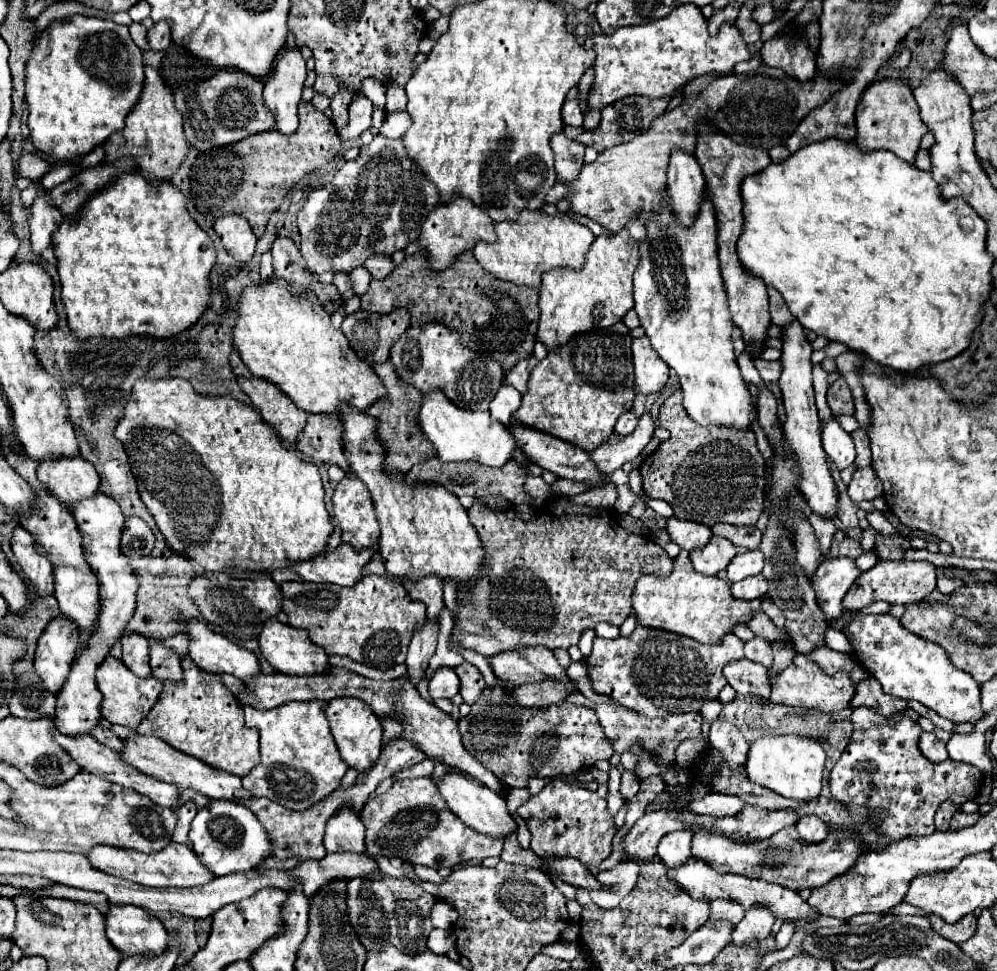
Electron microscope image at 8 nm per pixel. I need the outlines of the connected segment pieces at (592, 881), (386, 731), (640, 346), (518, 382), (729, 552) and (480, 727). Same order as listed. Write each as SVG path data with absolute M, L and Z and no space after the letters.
M549 859L549 861L545 861L545 865L551 869L551 875L563 879L569 885L585 887L585 889L599 889L597 879L587 871L587 867L583 867L575 859L561 859L561 861Z
M383 721L383 743L397 739L401 733L401 725L393 723L393 721Z
M647 337L633 339L633 367L637 395L655 393L669 379L669 365L657 355L657 351L653 351Z
M527 355L527 357L519 359L519 361L513 365L513 369L507 371L507 375L505 375L505 383L507 383L507 385L513 385L517 391L525 393L525 391L527 391L527 379L529 379L529 373L535 369L537 363L539 363L539 361L537 361L535 355Z
M713 535L705 547L699 547L697 551L691 551L689 557L691 557L693 567L699 573L717 575L735 557L735 547L733 547L731 541L725 541L723 537Z
M487 687L479 699L471 705L471 713L467 717L459 719L459 733L463 739L465 749L483 763L485 769L489 769L503 785L507 787L525 787L527 779L533 775L539 777L559 777L559 775L571 775L579 769L593 767L597 759L611 759L613 755L613 743L605 737L603 727L599 725L595 711L581 707L581 715L567 715L567 701L549 705L549 707L521 707L513 693L503 687Z

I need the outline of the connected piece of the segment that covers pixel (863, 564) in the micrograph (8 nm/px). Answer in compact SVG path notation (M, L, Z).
M867 551L867 553L863 553L861 557L857 557L857 559L855 559L855 563L857 563L857 567L859 567L861 571L871 569L877 561L879 561L879 557L877 557L877 555L873 555L873 551Z

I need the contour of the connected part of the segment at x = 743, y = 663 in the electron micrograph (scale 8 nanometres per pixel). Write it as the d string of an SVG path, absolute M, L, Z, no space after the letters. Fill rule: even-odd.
M737 659L727 663L723 669L729 685L741 695L757 695L761 699L769 699L771 687L767 679L767 667L749 659Z

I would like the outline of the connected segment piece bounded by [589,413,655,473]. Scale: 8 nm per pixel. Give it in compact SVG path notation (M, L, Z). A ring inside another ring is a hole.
M645 413L641 415L637 427L629 435L611 435L607 441L603 441L595 451L591 451L591 459L597 465L599 471L603 473L613 473L619 469L623 463L633 461L633 457L639 457L643 447L651 441L653 437L653 419Z

